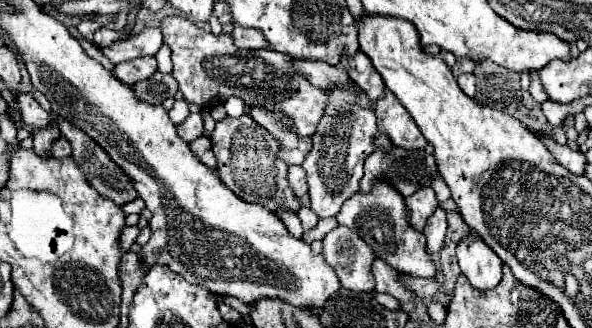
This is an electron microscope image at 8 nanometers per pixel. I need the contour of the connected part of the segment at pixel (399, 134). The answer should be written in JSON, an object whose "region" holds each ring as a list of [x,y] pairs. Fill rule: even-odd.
{"region":[[[388,89],[384,91],[384,97],[374,103],[374,111],[378,117],[378,129],[384,135],[388,135],[396,147],[408,147],[408,149],[426,147],[426,139],[420,133],[416,121]]]}

